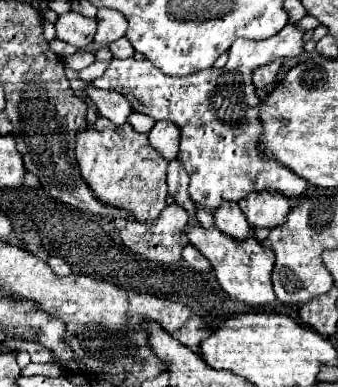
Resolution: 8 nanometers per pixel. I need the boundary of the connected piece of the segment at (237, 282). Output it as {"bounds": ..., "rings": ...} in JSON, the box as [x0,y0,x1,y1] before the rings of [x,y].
{"bounds":[185,226,275,306],"rings":[[[185,226],[185,234],[189,236],[191,244],[211,262],[221,288],[233,300],[249,304],[249,306],[267,306],[275,302],[275,292],[271,286],[275,254],[271,250],[265,250],[255,240],[253,232],[249,234],[245,242],[235,242],[227,234],[221,234],[217,228],[203,228],[203,226]]]}

